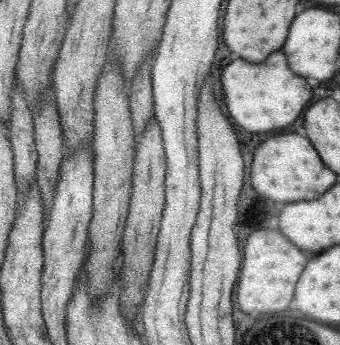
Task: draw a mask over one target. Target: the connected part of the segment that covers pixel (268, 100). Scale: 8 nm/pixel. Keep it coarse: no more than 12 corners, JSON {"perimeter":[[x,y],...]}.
{"perimeter":[[282,52],[222,70],[219,100],[248,132],[284,128],[310,86]]}

